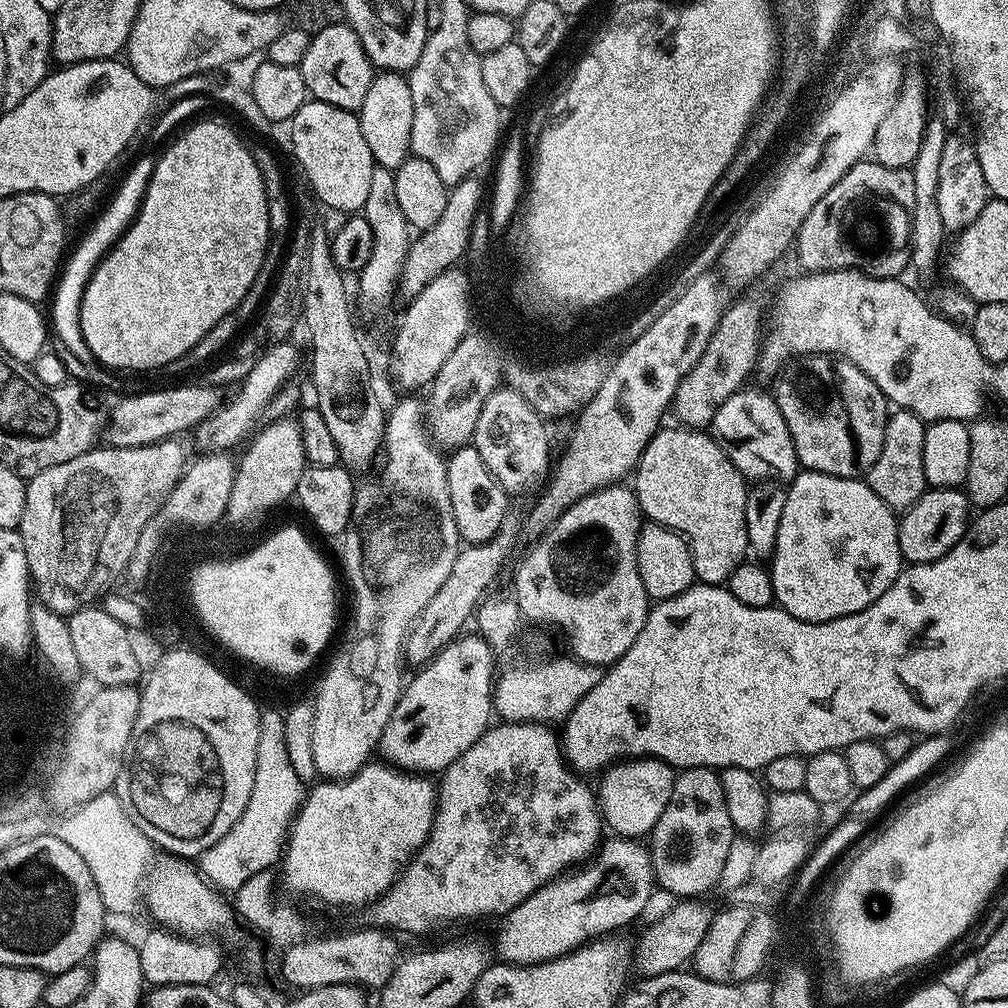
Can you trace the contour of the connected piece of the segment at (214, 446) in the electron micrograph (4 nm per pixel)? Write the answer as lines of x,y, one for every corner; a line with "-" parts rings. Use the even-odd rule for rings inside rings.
292,342
276,344
263,349
259,353
257,364
250,370
248,376
239,382
240,393
229,404
228,401
221,403
220,407
195,429
194,435
196,435
197,442
201,444
201,449
211,450
213,453
223,453
225,450
232,450
239,440
245,441
257,427
256,419
265,415
272,397
291,381
288,379
299,368
300,352
292,345

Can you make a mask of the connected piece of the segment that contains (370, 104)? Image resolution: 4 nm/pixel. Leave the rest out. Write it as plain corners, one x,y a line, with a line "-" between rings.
381,71
373,75
366,102
358,110
366,146
370,146
373,161
381,168
400,168
410,157
411,126
414,119
414,101
409,77
398,72

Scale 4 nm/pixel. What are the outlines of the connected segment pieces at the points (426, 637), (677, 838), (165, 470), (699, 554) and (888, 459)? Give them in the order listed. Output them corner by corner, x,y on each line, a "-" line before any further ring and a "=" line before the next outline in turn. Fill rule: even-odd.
508,515
502,522
498,534
482,544
469,544
461,547
458,558
454,562
454,570
450,570
450,578
442,584
442,590
434,594
413,625
408,639
404,641
404,655
409,665
423,666
432,657
437,656
440,650
446,647
451,640
456,639
465,631
464,623
473,619
474,613
481,600
485,599
488,587
496,580
500,567
508,560
516,539
521,539
522,524
515,515
=
686,768
677,775
674,782
674,790
670,794
670,802
666,806
666,810
662,810
662,818
658,818
658,822
651,830
650,844
654,849
654,867
656,869
655,883
660,884
668,892
673,892
676,898
700,898
703,892
708,892
713,887
719,885
720,875
722,874
722,866
726,866
726,854
730,854
730,846
734,839
734,829
732,827
732,819
730,818
730,810
726,810
726,798
722,794
722,782
719,775
711,768
=
169,438
137,448
97,446
78,458
70,458
70,462
42,470
27,481
26,510
22,510
18,531
22,546
26,546
28,574
39,603
67,618
80,608
95,605
111,589
108,587
125,575
142,530
153,523
189,463
190,455
180,440
183,439
=
661,427
634,469
636,500
647,519
680,533
688,541
696,580
723,585
745,559
746,498
749,485
707,431
=
896,410
886,422
886,434
882,442
882,454
878,462
866,473
866,482
882,502
893,510
907,510
919,502
929,487
926,470
922,470
922,442
924,441
925,421
919,420
913,412

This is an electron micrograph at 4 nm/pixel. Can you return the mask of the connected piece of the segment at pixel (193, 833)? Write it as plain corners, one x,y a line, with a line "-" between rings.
182,718
178,724
156,724
154,736
130,734
114,795
126,810
130,822
134,822
153,845
166,840
166,836
180,842
198,842
214,830
226,798
226,778
218,748
214,746
212,736
204,732
206,730
198,724

